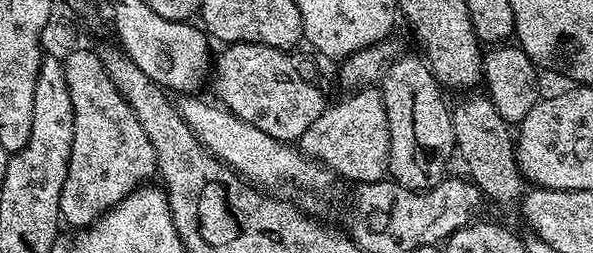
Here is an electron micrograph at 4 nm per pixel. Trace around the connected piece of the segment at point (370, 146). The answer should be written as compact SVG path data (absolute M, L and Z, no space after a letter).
M363 87L356 97L347 97L340 105L332 104L299 137L297 148L304 157L319 162L332 174L348 177L351 183L381 181L388 176L389 119L383 94L378 88Z

